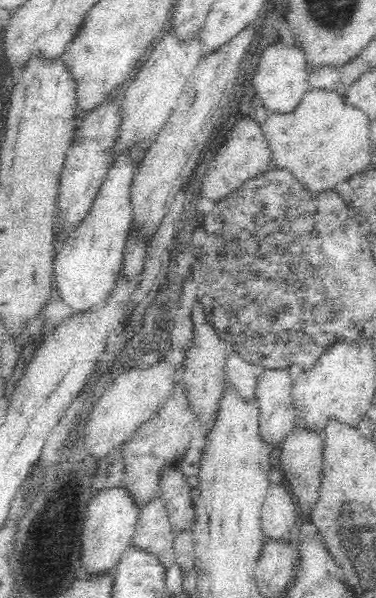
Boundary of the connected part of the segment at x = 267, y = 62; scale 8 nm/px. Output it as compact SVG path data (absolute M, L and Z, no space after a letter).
M284 42L274 43L264 52L266 58L260 58L260 64L254 74L254 88L256 96L260 100L260 106L264 106L270 114L287 115L300 106L304 94L308 92L308 70L306 70L304 52L297 46L286 48Z

